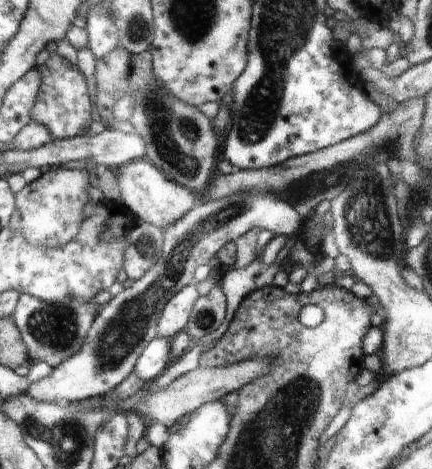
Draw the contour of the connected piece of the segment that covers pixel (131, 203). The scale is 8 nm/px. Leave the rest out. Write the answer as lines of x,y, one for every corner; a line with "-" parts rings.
137,159
128,162
115,171
118,180
121,202
132,212
136,221
157,226
162,229
167,224
183,218
199,200
195,200
193,192
184,186
168,179
154,164
147,159

